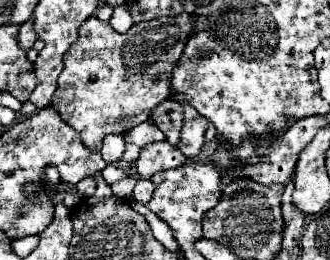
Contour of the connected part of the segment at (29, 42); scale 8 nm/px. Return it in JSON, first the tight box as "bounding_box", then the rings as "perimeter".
{"bounding_box":[17,21,37,51],"perimeter":[[[27,21],[25,25],[21,25],[17,39],[19,39],[19,45],[21,45],[21,49],[23,49],[23,51],[29,51],[29,49],[33,47],[33,43],[37,41],[37,35],[35,35],[33,25],[31,25],[29,21]]]}

